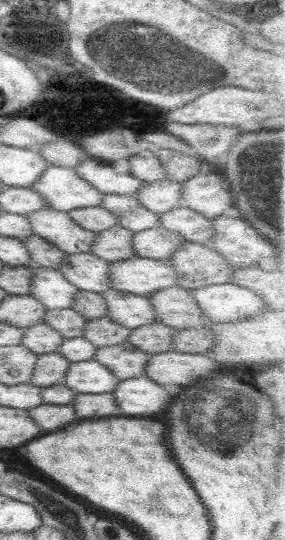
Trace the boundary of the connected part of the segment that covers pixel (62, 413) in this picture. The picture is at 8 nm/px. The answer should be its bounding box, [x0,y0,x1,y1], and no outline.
[27,404,74,434]

